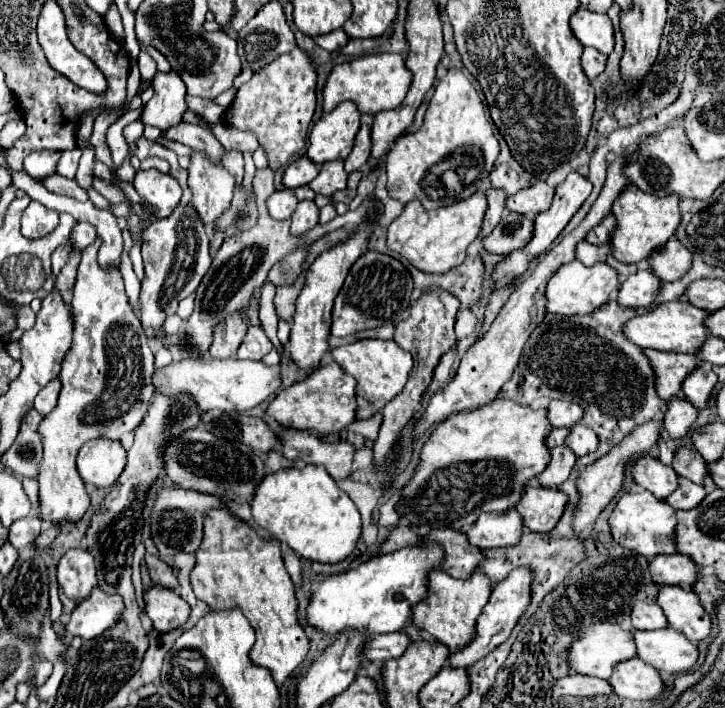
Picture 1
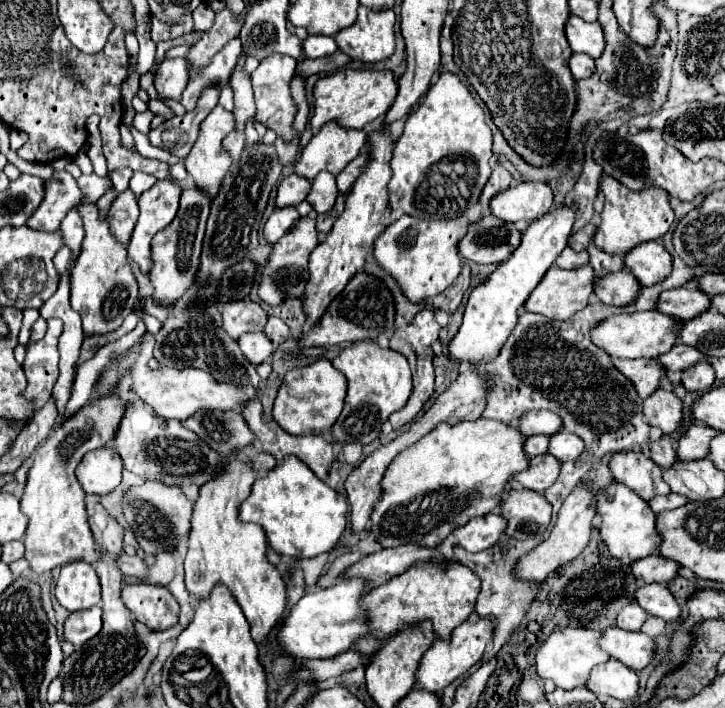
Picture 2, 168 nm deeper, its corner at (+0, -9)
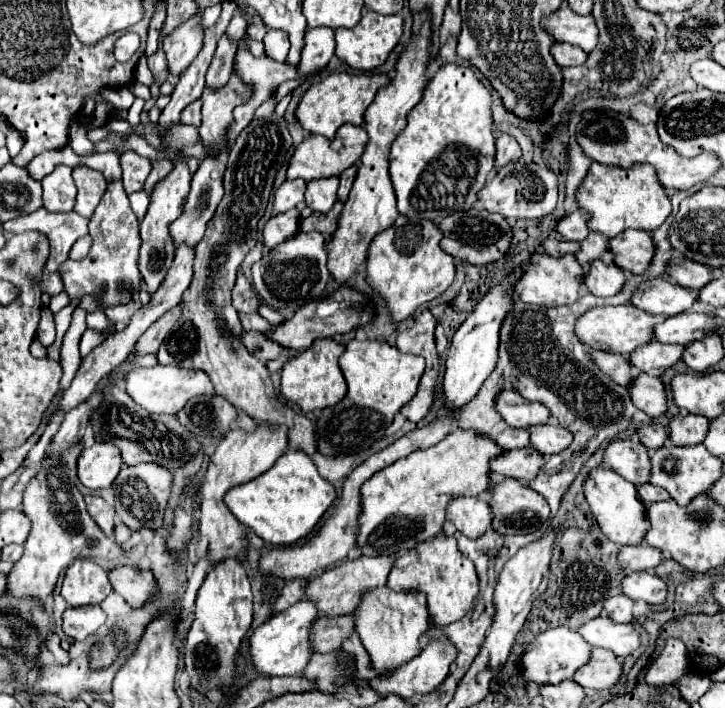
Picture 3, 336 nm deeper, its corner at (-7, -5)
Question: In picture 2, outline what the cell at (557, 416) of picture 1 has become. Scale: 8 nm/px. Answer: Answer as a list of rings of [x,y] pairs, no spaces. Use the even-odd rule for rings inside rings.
[[[526,411],[520,417],[518,431],[522,435],[552,435],[556,429],[560,429],[560,417],[552,411]]]

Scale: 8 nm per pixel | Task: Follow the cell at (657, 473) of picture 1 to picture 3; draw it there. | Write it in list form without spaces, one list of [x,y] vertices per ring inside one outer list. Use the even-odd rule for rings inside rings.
[[[635,437],[611,441],[605,449],[603,465],[611,467],[615,473],[629,479],[637,487],[647,485],[651,477],[649,451]]]

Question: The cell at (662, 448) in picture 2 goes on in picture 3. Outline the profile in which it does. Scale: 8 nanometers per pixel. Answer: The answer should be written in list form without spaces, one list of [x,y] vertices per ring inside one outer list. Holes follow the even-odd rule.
[[[653,423],[651,427],[639,427],[637,429],[637,435],[641,439],[641,443],[649,449],[649,451],[655,451],[655,447],[663,447],[663,443],[667,441],[667,429],[659,423]]]

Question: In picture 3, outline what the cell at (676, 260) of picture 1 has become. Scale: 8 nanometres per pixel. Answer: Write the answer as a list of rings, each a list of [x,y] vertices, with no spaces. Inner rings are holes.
[[[625,231],[613,237],[609,247],[615,253],[615,263],[633,275],[645,275],[655,257],[655,241],[647,231]]]

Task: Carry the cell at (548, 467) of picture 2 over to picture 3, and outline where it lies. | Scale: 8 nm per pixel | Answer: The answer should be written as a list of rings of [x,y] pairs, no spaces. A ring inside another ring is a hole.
[[[523,447],[523,449],[505,451],[505,455],[501,455],[499,459],[493,459],[491,471],[503,477],[513,477],[521,483],[531,483],[531,479],[535,479],[543,463],[545,463],[545,457],[539,455],[539,451],[535,451],[533,447]]]

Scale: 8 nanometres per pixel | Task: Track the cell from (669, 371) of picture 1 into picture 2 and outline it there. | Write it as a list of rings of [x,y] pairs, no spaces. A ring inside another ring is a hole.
[[[614,359],[612,363],[634,385],[636,393],[642,399],[646,399],[646,395],[652,395],[652,391],[660,387],[664,369],[660,367],[660,363],[654,363],[654,359]]]

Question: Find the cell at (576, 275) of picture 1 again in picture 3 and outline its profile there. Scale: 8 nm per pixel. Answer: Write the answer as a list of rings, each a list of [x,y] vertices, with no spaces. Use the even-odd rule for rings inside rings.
[[[537,253],[533,255],[533,265],[525,271],[525,275],[515,285],[515,293],[523,303],[543,305],[543,307],[561,307],[567,303],[575,303],[575,299],[581,297],[583,289],[583,275],[587,271],[577,263],[575,255],[565,255],[561,259]]]

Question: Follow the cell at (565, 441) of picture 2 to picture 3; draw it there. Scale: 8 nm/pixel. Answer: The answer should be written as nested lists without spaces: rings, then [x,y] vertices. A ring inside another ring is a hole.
[[[537,425],[537,427],[531,427],[529,431],[531,431],[531,445],[543,455],[555,455],[567,449],[567,445],[571,445],[571,431],[567,431],[561,425],[557,427]]]

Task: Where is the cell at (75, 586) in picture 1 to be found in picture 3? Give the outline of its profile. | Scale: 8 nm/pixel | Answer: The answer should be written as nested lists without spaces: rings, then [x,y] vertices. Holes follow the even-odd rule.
[[[77,559],[69,565],[63,585],[61,597],[71,607],[81,605],[97,605],[111,593],[111,583],[107,579],[107,571],[91,561],[91,559]]]

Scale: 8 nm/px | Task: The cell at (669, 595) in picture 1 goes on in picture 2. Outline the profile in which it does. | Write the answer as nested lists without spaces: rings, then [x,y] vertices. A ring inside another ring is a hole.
[[[650,583],[642,585],[634,591],[634,601],[648,613],[658,615],[664,621],[678,621],[680,619],[680,607],[676,599],[672,597],[666,583]]]

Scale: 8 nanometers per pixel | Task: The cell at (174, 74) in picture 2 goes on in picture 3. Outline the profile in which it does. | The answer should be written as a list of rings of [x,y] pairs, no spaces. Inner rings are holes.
[[[195,15],[191,21],[185,23],[185,27],[177,27],[171,35],[165,37],[163,49],[167,55],[171,77],[179,77],[191,65],[191,59],[195,59],[195,55],[199,53],[203,41],[203,33],[199,31],[199,21],[201,17]]]

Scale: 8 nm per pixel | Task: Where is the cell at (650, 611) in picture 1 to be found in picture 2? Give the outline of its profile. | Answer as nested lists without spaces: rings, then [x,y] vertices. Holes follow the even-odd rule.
[[[630,603],[630,605],[626,605],[626,607],[620,609],[616,625],[620,629],[626,629],[626,631],[640,631],[640,627],[646,621],[646,617],[648,615],[646,615],[646,611],[642,607],[638,607],[636,603]]]

